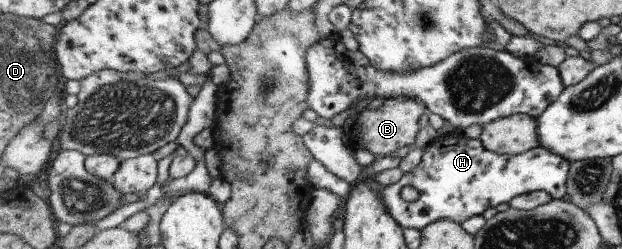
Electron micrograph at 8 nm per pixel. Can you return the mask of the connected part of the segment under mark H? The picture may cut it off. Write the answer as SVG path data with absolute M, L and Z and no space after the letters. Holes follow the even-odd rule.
M455 131L448 136L437 136L424 151L421 164L416 166L413 172L407 172L395 184L386 186L381 192L376 192L376 196L387 204L391 216L405 230L412 228L422 231L431 223L443 219L454 220L463 224L473 216L481 216L487 208L495 208L499 204L509 205L516 196L543 191L548 192L553 199L562 199L568 190L571 163L569 160L565 160L563 156L552 153L551 150L547 150L543 146L519 155L502 155L487 150L481 139L467 138L461 131ZM407 186L418 191L418 199L407 202L401 196L403 188L407 188Z

